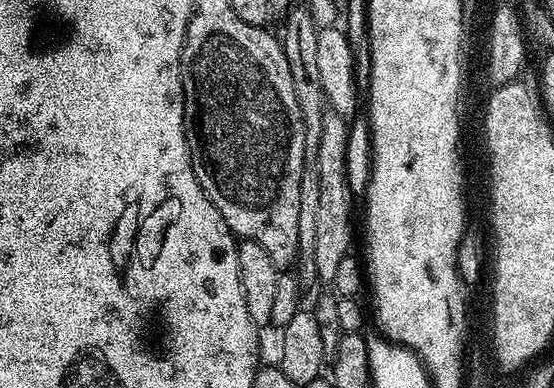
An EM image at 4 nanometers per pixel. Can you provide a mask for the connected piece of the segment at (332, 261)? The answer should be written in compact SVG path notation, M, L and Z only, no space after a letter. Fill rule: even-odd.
M326 111L322 118L320 150L318 150L318 169L320 169L320 195L318 219L316 219L316 263L322 283L334 283L337 267L350 253L353 238L351 203L353 197L346 184L346 152L348 142L348 121L335 111Z

